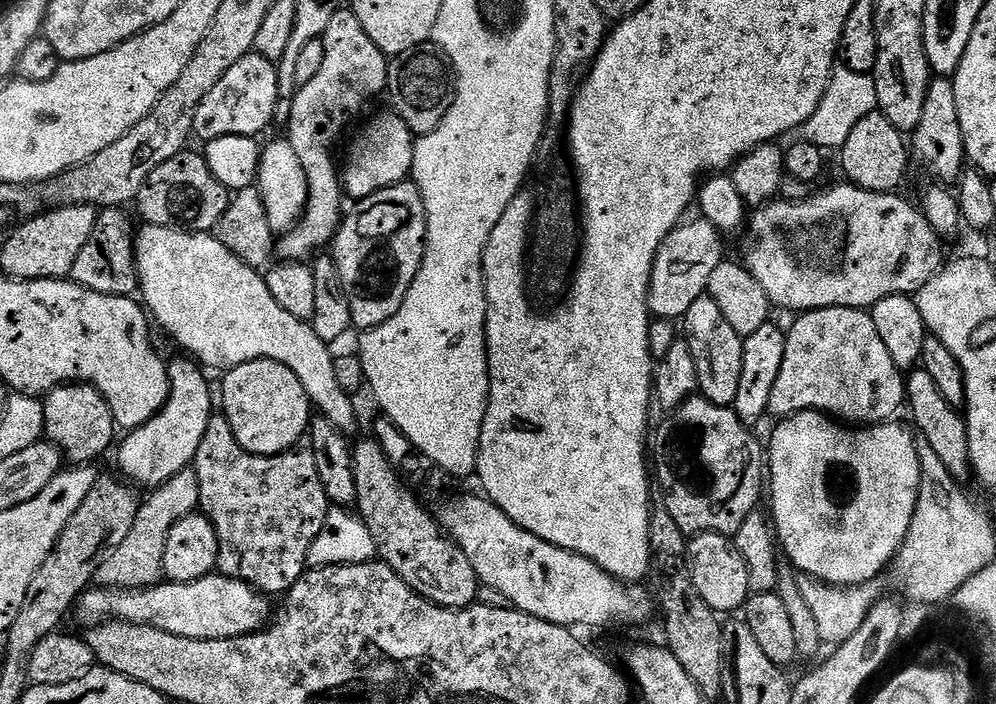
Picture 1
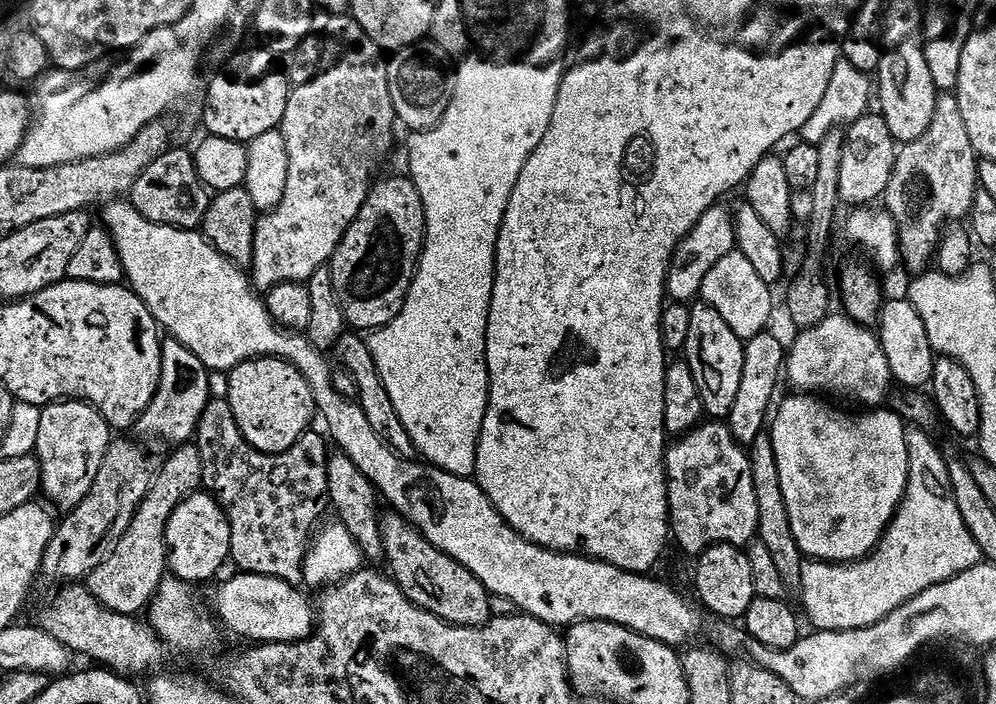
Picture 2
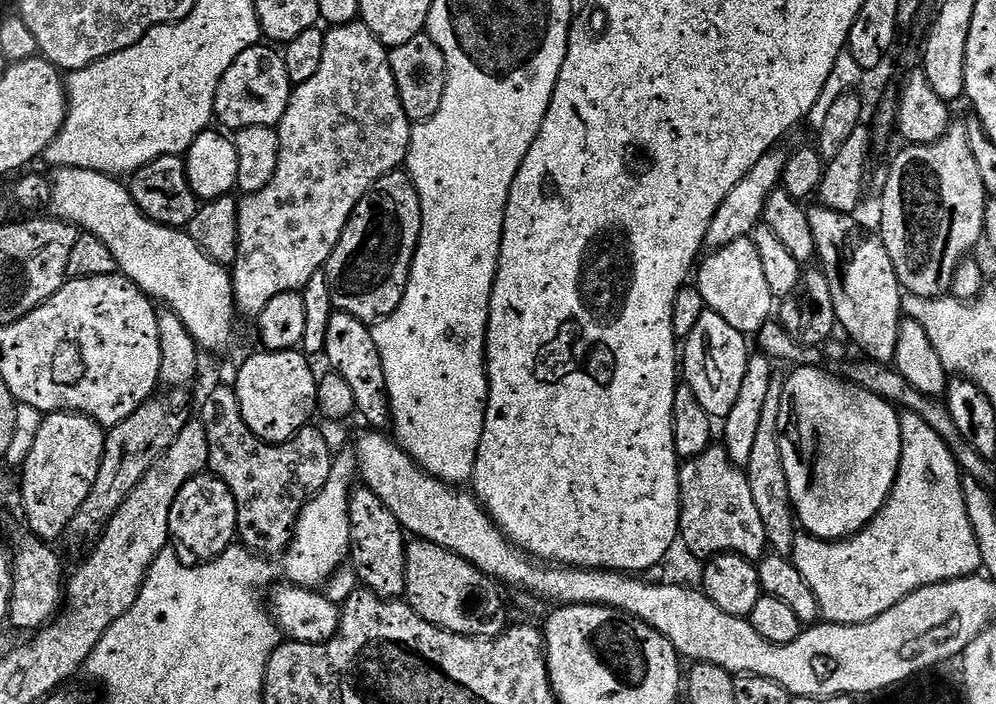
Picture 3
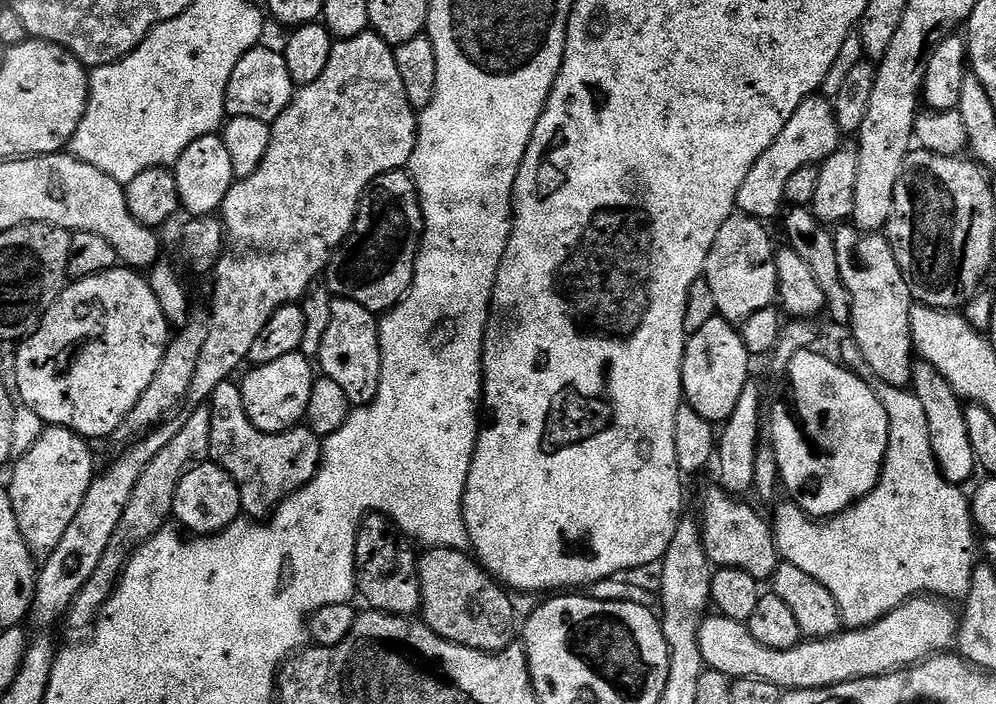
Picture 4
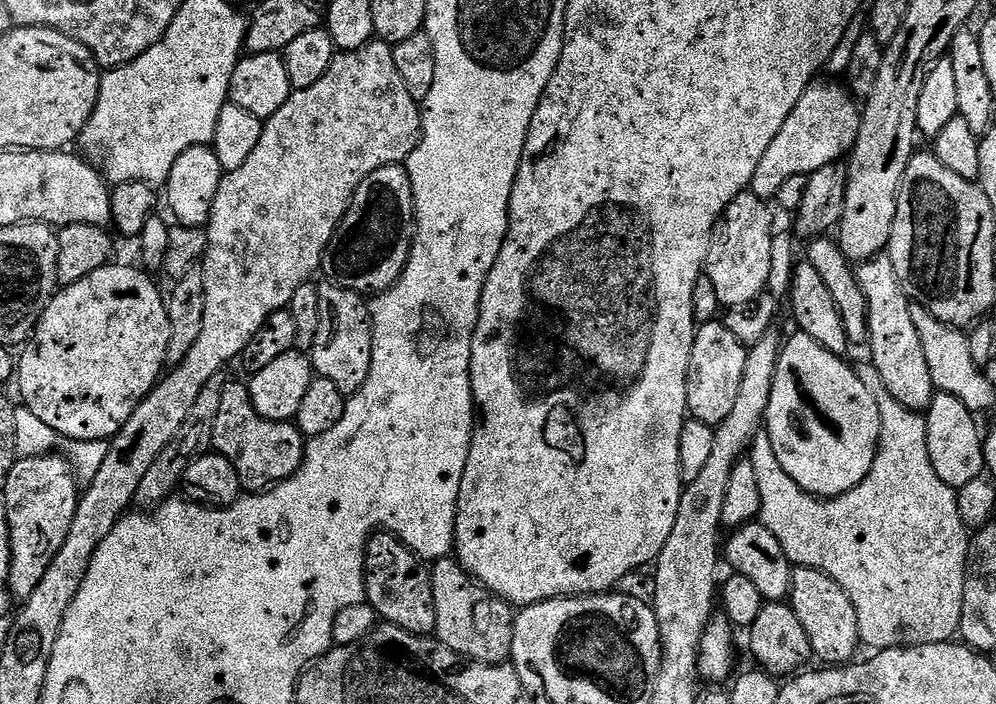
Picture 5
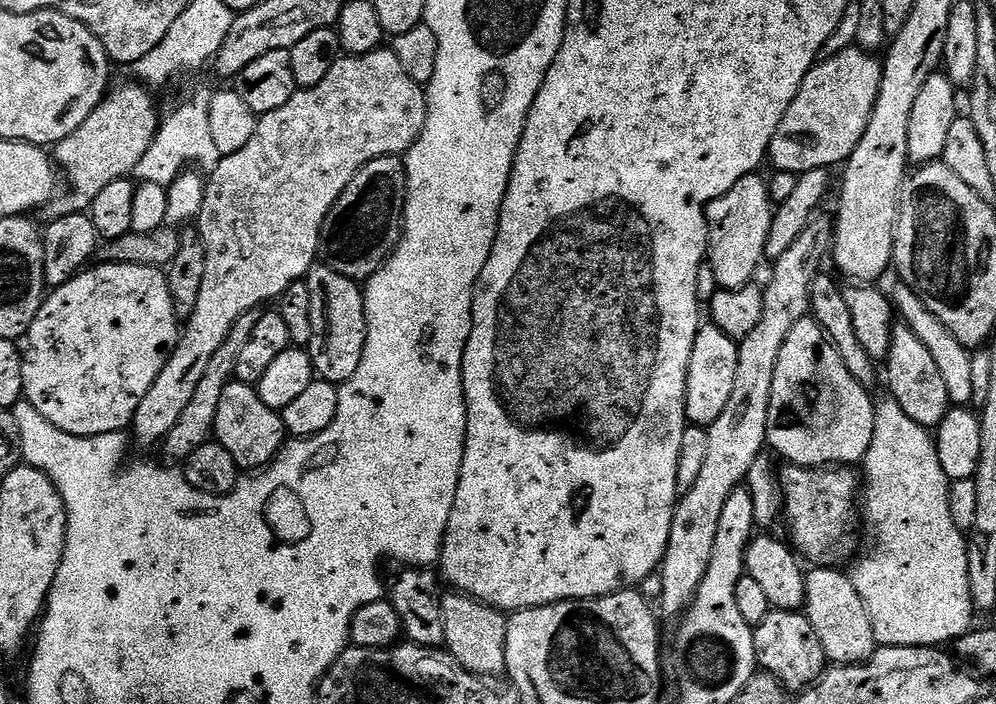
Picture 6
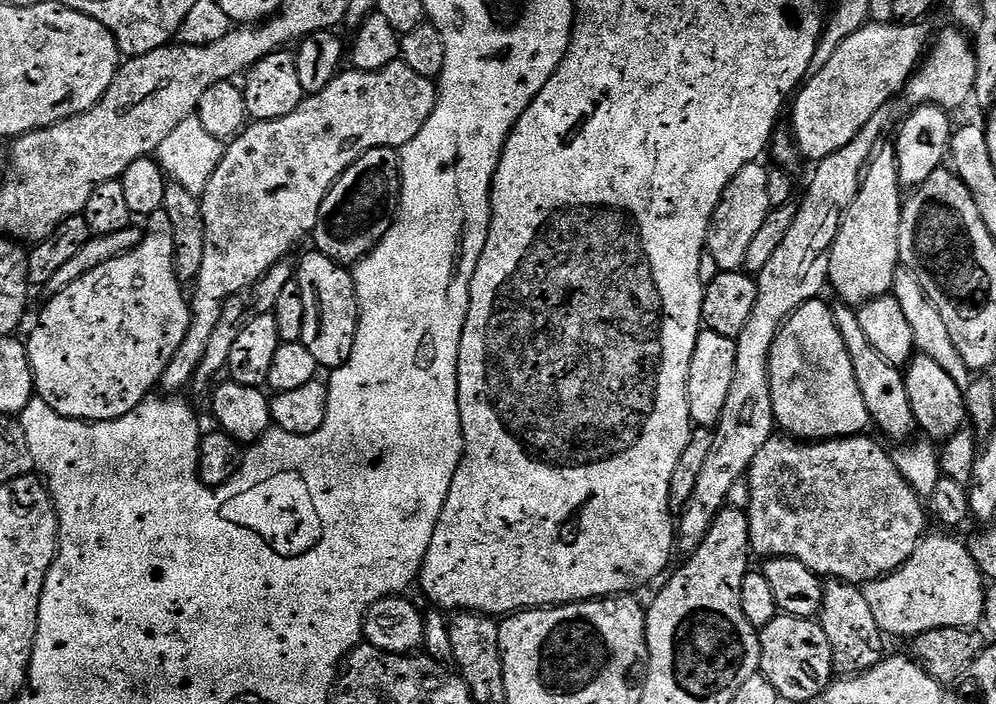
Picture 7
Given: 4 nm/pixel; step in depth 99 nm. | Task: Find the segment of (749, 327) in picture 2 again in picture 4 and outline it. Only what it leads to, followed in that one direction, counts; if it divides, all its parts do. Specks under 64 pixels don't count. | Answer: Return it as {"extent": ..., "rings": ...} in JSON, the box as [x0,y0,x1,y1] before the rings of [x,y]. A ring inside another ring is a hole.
{"extent":[703,214,778,321],"rings":[[[733,214],[722,230],[718,230],[718,238],[706,258],[703,277],[708,280],[714,294],[717,313],[726,320],[746,321],[750,314],[773,307],[777,299],[778,270],[774,243],[764,228],[767,227],[753,216]]]}

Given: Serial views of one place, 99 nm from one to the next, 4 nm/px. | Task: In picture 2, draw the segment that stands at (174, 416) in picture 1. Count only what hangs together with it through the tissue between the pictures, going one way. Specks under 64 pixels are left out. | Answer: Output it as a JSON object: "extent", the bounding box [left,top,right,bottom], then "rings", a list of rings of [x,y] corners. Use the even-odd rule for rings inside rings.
{"extent":[134,338,213,446],"rings":[[[171,338],[161,343],[162,374],[158,382],[158,390],[150,402],[148,409],[140,415],[134,425],[137,437],[148,440],[165,440],[168,446],[179,446],[189,443],[196,435],[196,427],[202,418],[202,410],[206,410],[209,400],[213,399],[210,369],[203,364],[191,350],[186,350],[182,342]]]}

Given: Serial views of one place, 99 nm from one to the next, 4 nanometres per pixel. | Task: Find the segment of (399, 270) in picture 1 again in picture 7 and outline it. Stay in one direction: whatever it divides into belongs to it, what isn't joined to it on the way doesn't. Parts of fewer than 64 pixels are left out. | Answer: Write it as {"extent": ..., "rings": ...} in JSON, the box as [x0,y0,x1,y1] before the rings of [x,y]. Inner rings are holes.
{"extent":[314,148,400,266],"rings":[[[375,148],[355,162],[336,180],[336,185],[326,194],[320,207],[316,231],[314,233],[315,251],[326,254],[326,258],[336,260],[345,266],[355,265],[369,256],[382,242],[382,238],[396,221],[396,210],[400,206],[400,154],[394,148]]]}

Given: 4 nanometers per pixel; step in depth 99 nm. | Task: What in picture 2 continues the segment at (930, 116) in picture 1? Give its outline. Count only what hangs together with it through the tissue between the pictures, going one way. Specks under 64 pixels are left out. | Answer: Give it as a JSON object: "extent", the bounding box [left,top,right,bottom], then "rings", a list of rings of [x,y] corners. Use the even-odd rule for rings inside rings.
{"extent":[882,95,978,274],"rings":[[[937,95],[930,130],[918,142],[910,142],[897,151],[894,174],[882,197],[883,207],[896,223],[903,267],[908,267],[912,274],[920,274],[933,263],[945,228],[967,217],[977,187],[978,157],[962,119],[962,110],[958,110],[955,95]]]}

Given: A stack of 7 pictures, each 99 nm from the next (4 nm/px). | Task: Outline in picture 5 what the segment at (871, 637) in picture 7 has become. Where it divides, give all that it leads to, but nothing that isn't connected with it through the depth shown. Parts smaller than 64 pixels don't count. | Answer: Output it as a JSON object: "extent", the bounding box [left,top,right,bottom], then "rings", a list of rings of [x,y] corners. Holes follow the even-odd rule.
{"extent":[790,567,861,666],"rings":[[[793,567],[790,603],[794,614],[798,614],[798,622],[802,622],[802,627],[806,629],[813,657],[817,661],[825,660],[823,663],[828,666],[844,666],[855,657],[852,655],[856,648],[861,647],[858,610],[854,610],[850,594],[846,594],[834,578],[813,568]]]}

